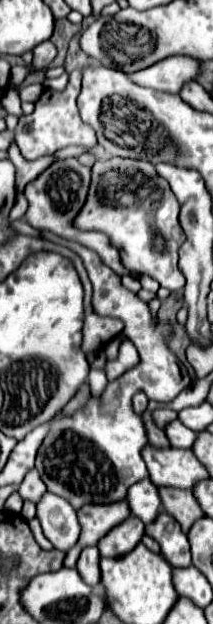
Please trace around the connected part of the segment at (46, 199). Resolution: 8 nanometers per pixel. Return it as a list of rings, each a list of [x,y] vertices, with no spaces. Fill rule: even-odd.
[[[66,158],[66,160],[58,160],[54,162],[48,170],[44,170],[36,180],[32,180],[24,194],[28,198],[28,212],[26,212],[26,222],[30,226],[34,226],[36,230],[48,230],[64,240],[72,240],[72,242],[78,242],[78,244],[84,244],[86,248],[94,250],[100,260],[112,268],[118,276],[126,276],[126,274],[132,274],[124,264],[122,264],[122,258],[120,258],[120,250],[116,246],[110,244],[110,238],[102,232],[84,232],[84,230],[78,230],[74,226],[74,220],[76,216],[80,214],[80,210],[84,208],[86,204],[86,196],[88,196],[88,188],[90,188],[90,178],[92,178],[92,170],[88,166],[82,166],[76,158]]]

